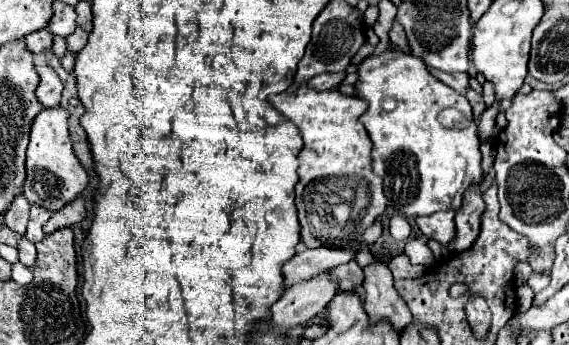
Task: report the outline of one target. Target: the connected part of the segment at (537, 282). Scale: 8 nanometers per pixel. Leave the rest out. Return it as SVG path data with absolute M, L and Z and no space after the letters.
M531 274L531 278L527 280L527 284L533 288L533 292L537 294L537 292L541 292L543 288L547 288L549 286L549 274Z

